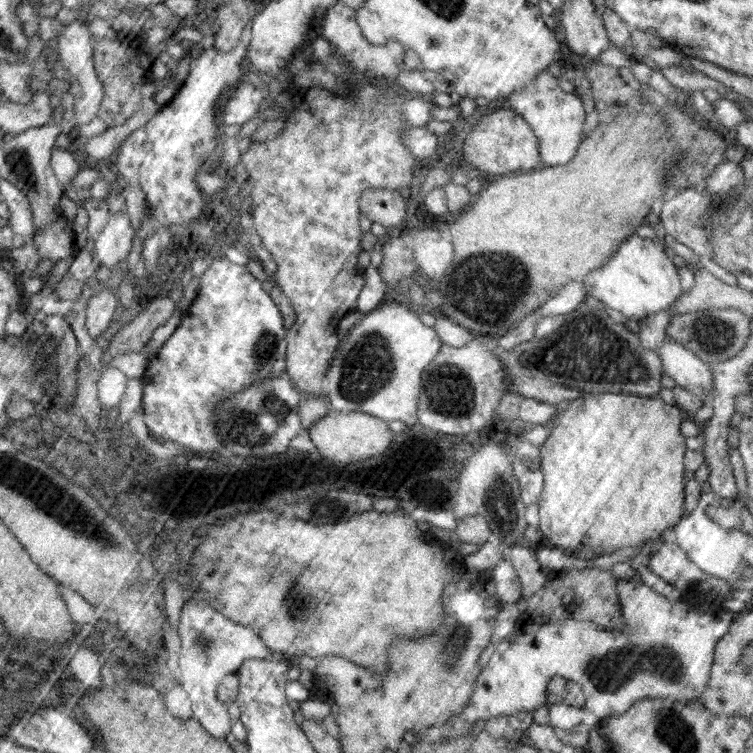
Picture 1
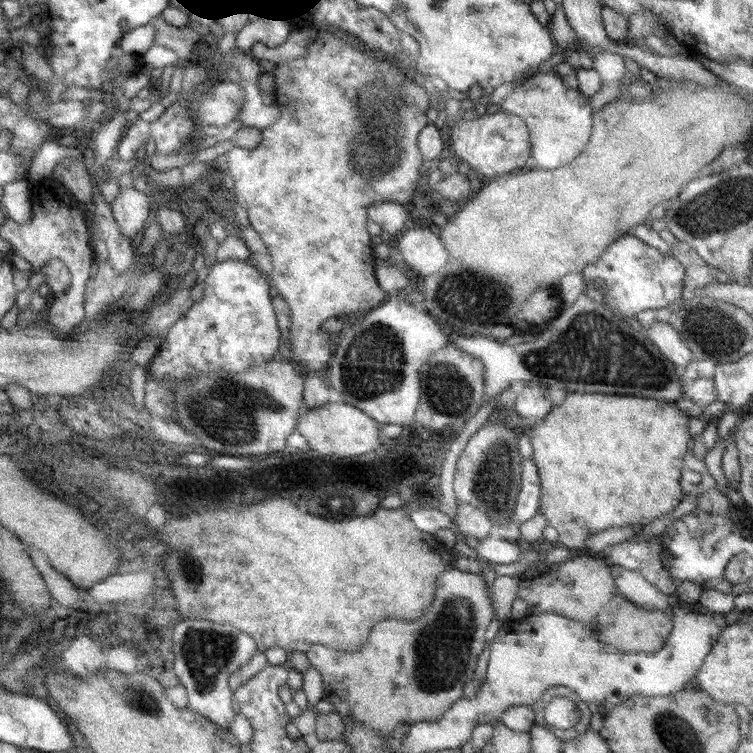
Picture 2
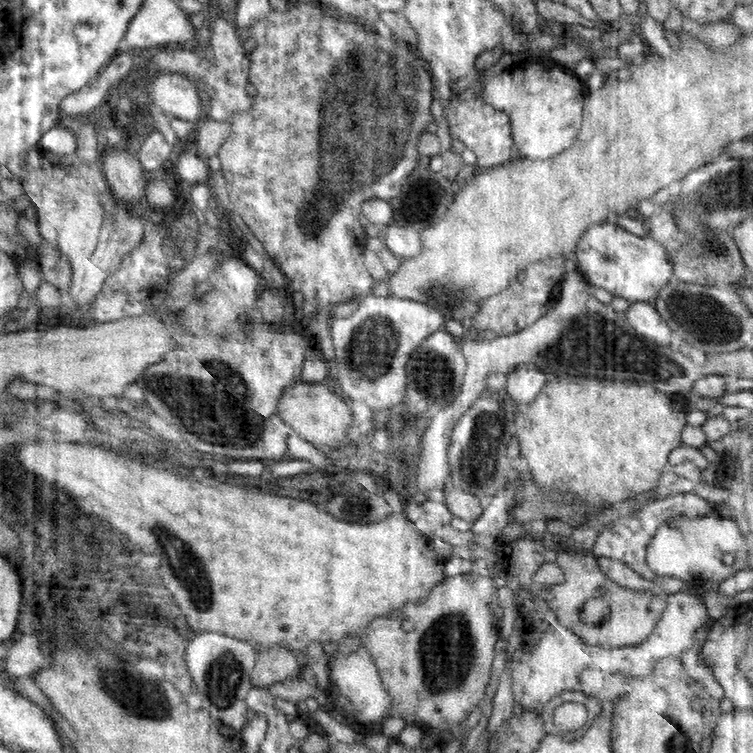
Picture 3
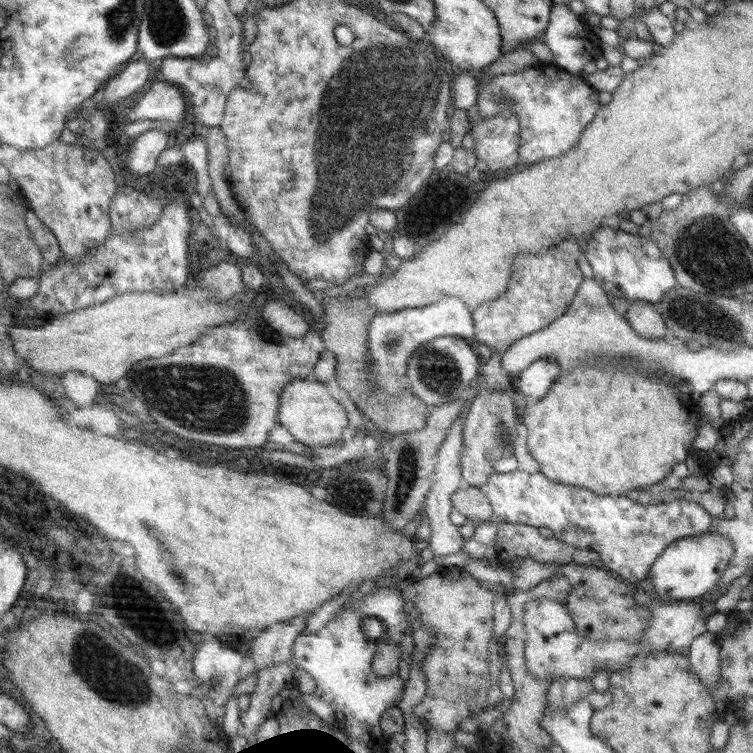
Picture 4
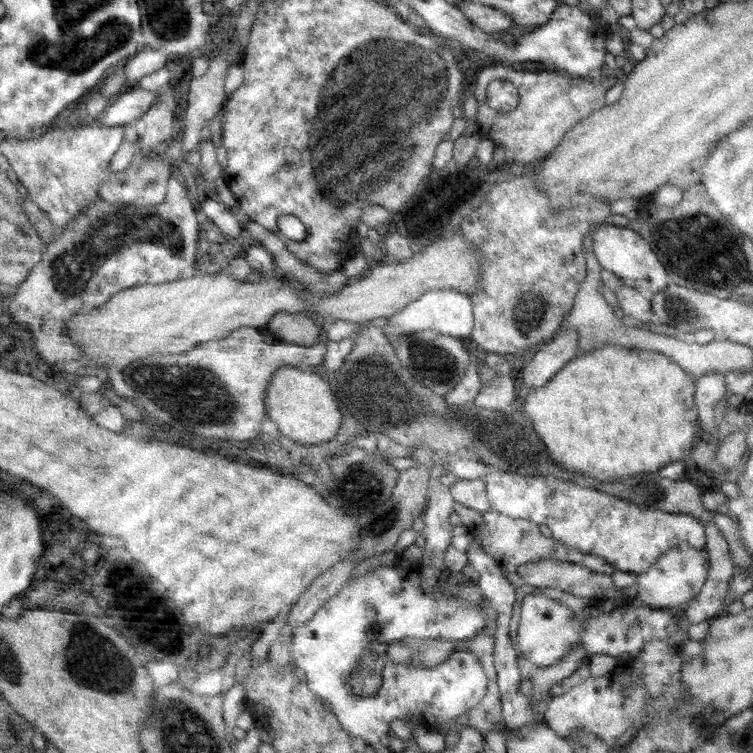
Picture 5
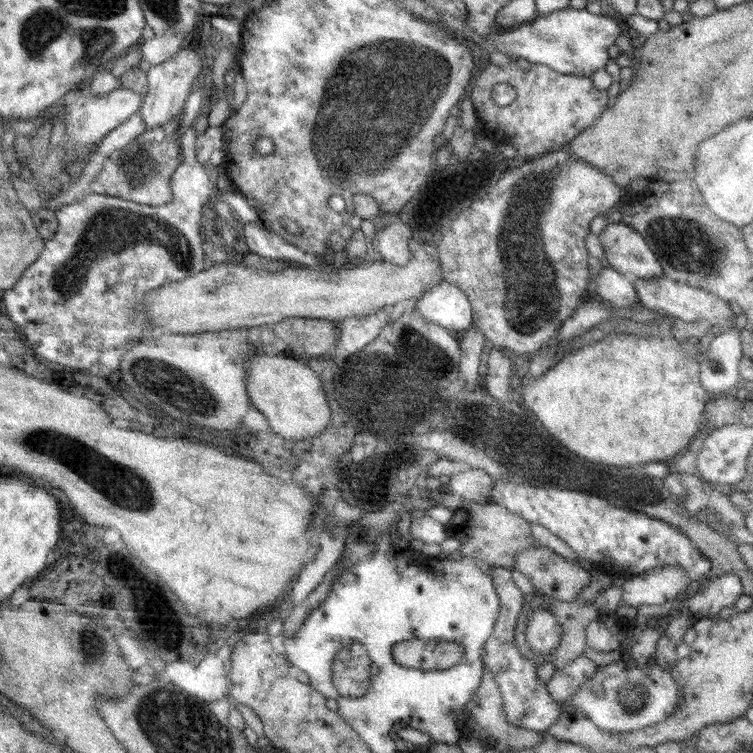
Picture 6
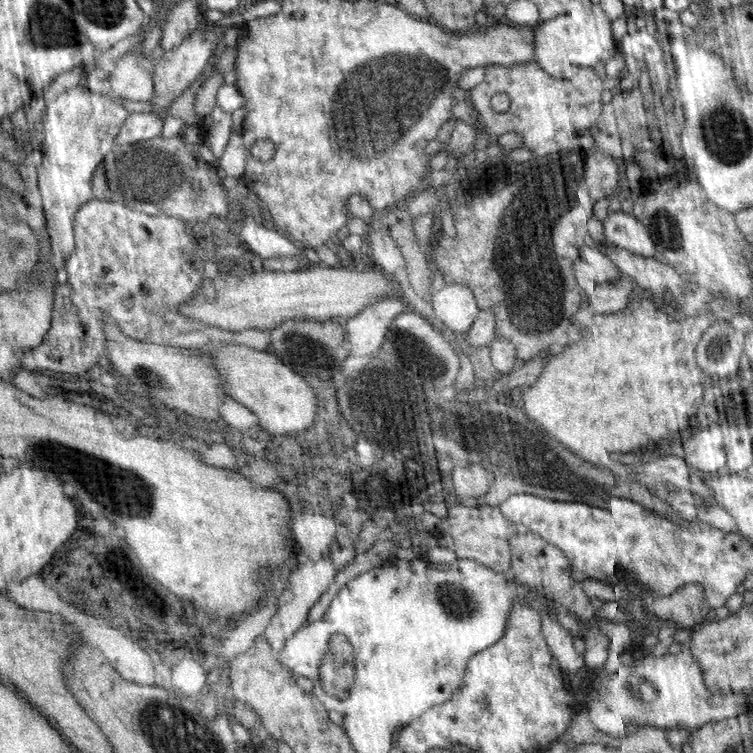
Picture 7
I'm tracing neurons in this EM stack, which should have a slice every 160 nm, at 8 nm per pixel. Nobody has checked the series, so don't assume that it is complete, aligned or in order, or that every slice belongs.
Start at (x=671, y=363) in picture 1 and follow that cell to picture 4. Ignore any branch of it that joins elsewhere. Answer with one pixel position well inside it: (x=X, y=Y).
(x=644, y=319)

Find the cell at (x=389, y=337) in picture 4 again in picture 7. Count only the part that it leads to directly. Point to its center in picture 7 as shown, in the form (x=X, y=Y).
(x=453, y=305)

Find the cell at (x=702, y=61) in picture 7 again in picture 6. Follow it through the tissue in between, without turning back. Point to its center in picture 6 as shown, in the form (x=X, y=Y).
(x=730, y=167)

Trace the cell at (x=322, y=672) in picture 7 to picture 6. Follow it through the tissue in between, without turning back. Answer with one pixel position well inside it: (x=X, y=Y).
(x=351, y=670)

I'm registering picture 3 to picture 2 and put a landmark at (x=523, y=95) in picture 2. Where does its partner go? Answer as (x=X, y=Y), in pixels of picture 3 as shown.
(x=513, y=87)

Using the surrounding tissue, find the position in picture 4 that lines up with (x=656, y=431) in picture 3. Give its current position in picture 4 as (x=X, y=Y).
(x=666, y=439)

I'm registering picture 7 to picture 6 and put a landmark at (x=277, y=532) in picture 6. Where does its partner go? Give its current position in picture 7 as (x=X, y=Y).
(x=277, y=540)

